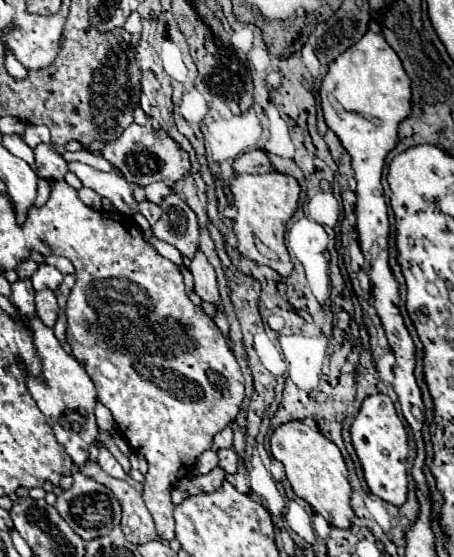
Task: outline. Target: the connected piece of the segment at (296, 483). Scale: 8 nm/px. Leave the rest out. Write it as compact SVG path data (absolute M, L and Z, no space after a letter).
M291 421L273 431L271 453L285 465L287 479L297 497L305 499L315 513L323 515L333 527L349 529L355 513L351 509L351 483L349 471L341 451L321 431L307 427L301 421Z

